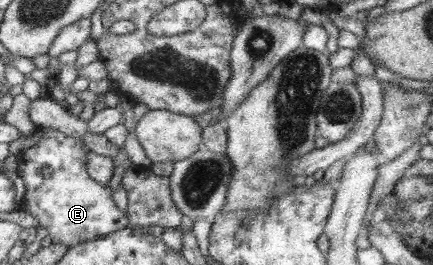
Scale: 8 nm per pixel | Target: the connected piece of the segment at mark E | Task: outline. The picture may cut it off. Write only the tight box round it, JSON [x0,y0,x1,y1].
[16,126,129,248]

